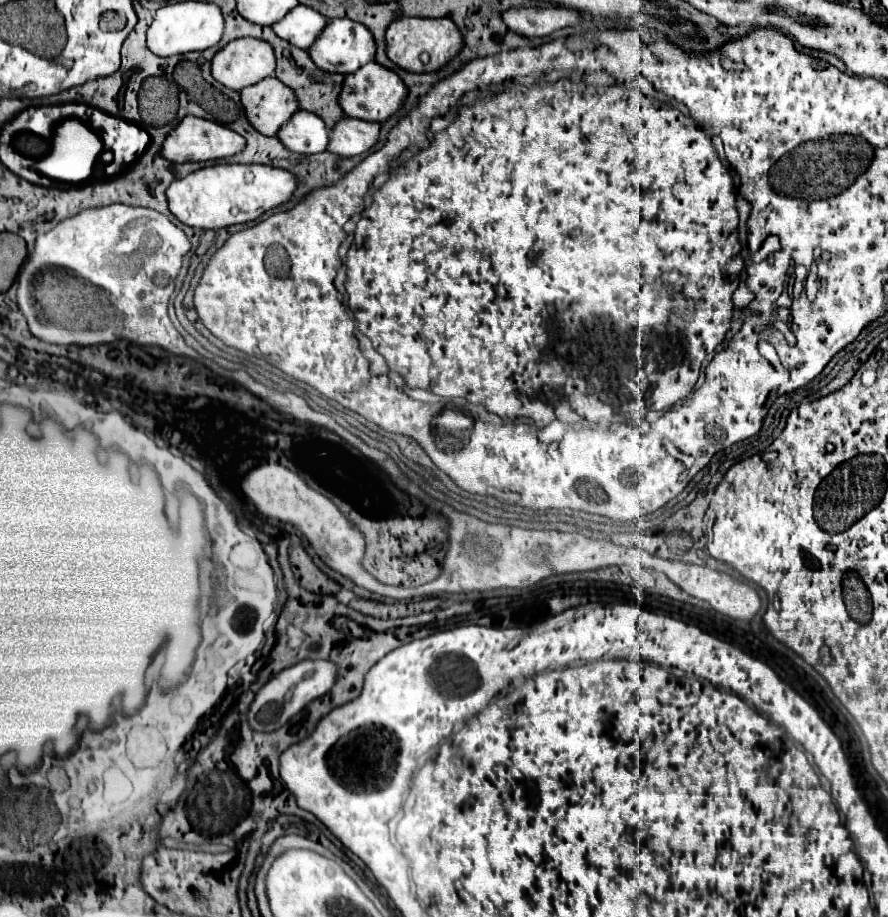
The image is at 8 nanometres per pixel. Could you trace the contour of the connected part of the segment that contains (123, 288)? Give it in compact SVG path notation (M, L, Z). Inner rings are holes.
M126 204L86 208L36 238L18 272L18 306L26 316L30 332L48 344L98 346L122 338L138 346L160 346L172 354L196 360L198 354L186 346L168 318L168 284L176 278L182 256L188 250L186 234L156 210Z

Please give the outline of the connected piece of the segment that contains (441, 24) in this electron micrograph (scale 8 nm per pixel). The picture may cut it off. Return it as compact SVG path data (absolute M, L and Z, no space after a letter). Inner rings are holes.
M402 16L386 28L386 54L388 58L408 72L434 72L454 58L462 48L460 32L448 18L410 18Z

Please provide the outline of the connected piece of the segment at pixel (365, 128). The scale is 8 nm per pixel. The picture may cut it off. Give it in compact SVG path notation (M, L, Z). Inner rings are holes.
M344 116L340 124L336 124L328 132L328 152L334 152L338 156L358 156L370 150L378 142L380 124L366 122L358 118Z

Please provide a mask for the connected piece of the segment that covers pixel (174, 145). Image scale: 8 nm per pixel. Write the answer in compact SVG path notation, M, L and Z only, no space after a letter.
M186 116L164 138L162 148L160 148L160 156L164 156L170 162L176 162L176 164L182 164L182 162L206 162L206 160L234 156L242 148L244 148L244 138L240 138L230 128L226 128L226 126L218 124L218 122L212 122L212 120Z

